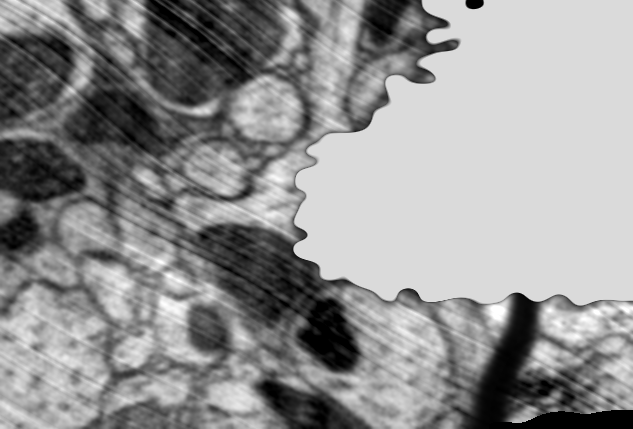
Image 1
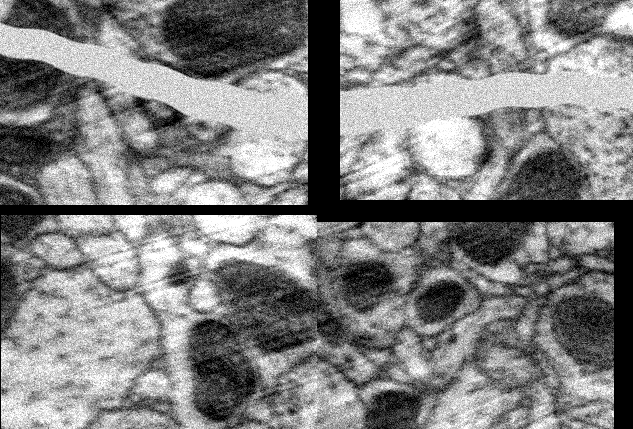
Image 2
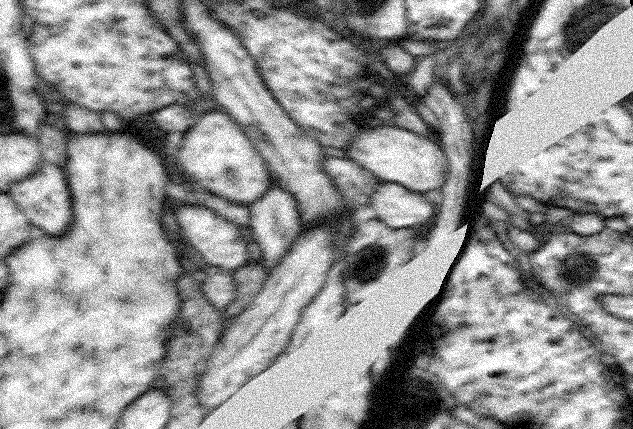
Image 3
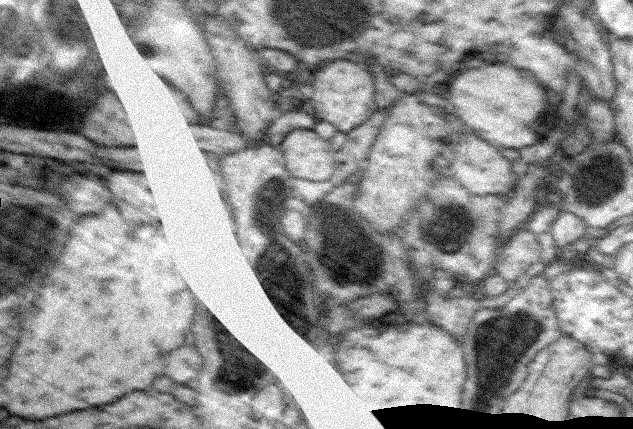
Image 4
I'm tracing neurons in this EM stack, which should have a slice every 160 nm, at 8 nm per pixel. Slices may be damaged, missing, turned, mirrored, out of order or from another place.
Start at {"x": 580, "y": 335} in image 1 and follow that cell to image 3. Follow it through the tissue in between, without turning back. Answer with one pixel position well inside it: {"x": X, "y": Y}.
{"x": 577, "y": 268}

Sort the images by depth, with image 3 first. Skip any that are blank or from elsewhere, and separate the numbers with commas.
3, 4, 2, 1

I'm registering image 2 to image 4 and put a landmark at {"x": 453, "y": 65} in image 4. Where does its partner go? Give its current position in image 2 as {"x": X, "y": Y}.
{"x": 414, "y": 73}

